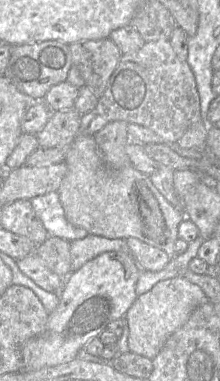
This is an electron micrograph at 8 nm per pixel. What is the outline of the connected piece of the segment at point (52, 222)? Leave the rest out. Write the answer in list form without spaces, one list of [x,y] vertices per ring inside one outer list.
[[[58,192],[38,196],[30,202],[49,237],[58,237],[72,242],[89,234],[86,230],[67,221]]]

